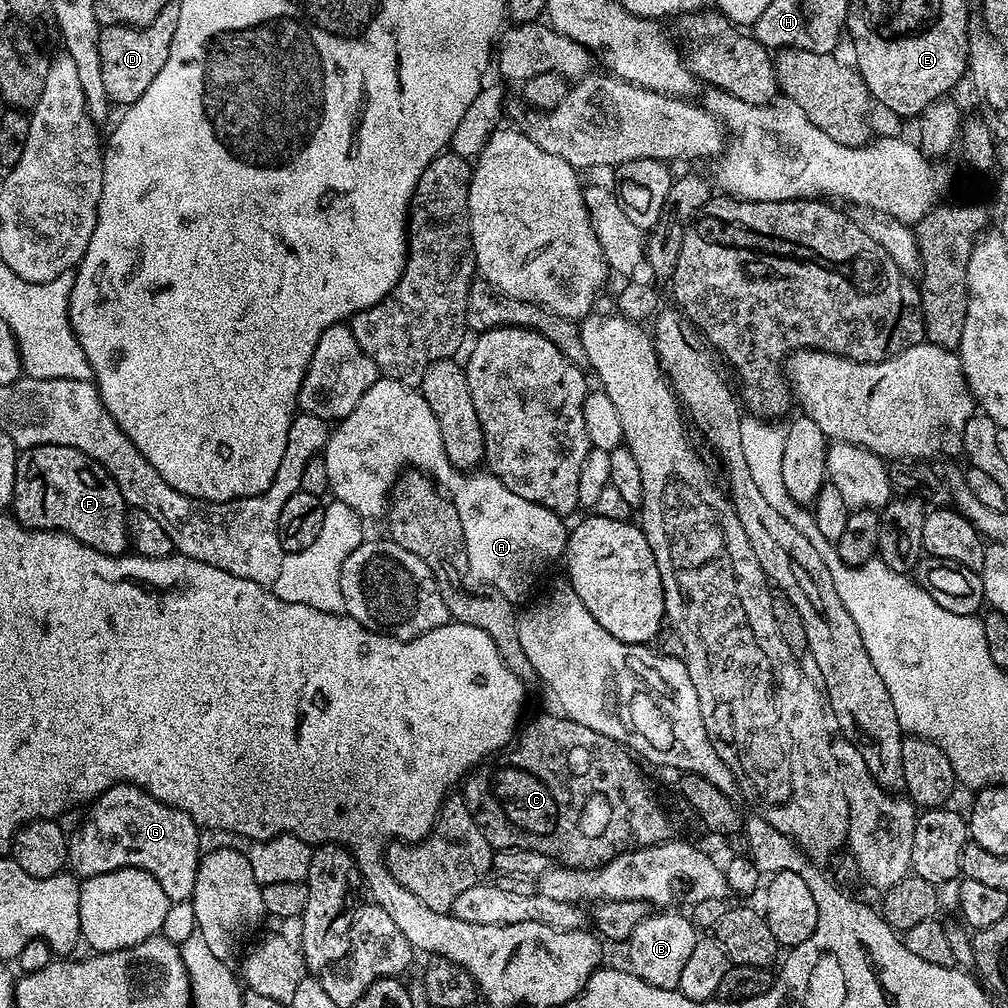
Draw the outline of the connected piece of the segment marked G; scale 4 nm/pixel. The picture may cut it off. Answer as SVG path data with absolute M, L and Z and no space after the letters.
M125 783L106 789L88 810L88 817L66 844L66 864L77 877L141 868L158 880L170 901L191 901L202 857L202 832L190 814L154 799L137 784Z

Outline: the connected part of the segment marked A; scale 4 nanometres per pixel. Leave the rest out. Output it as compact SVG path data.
M376 379L374 386L370 386L370 390L362 394L358 406L354 406L346 419L339 421L331 429L322 459L326 466L331 495L346 502L346 506L350 506L350 510L354 510L362 518L385 515L390 485L401 470L411 466L431 476L437 485L446 489L452 504L458 510L458 518L462 518L469 573L473 577L476 575L484 583L481 585L498 590L498 594L502 594L507 600L519 602L535 586L536 579L559 556L561 559L565 555L569 529L564 528L565 521L561 516L546 506L535 504L526 498L518 498L514 490L506 490L503 482L487 470L467 472L453 468L442 446L442 430L438 430L438 418L434 418L434 410L430 410L426 398L419 390L403 384L401 380Z

